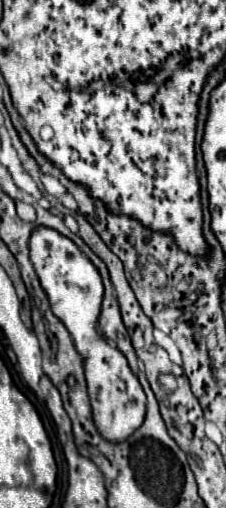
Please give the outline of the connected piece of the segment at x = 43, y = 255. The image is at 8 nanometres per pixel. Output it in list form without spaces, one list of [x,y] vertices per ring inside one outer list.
[[[35,229],[29,239],[29,251],[41,287],[49,297],[51,311],[63,321],[67,331],[73,335],[73,341],[83,357],[95,427],[103,439],[111,443],[121,443],[135,429],[139,429],[145,419],[145,393],[139,379],[131,373],[123,353],[111,347],[97,333],[97,317],[103,301],[101,275],[95,265],[79,253],[75,243],[65,235],[57,233],[55,229]]]

